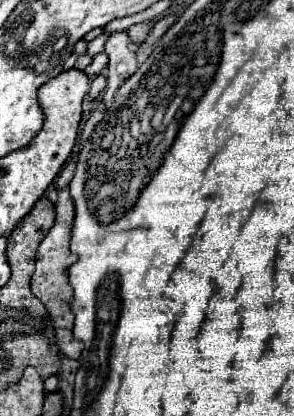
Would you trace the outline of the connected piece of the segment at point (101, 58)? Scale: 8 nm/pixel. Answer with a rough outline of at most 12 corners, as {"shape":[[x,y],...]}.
{"shape":[[94,56],[92,62],[84,72],[88,78],[94,78],[106,68],[108,56]]}

